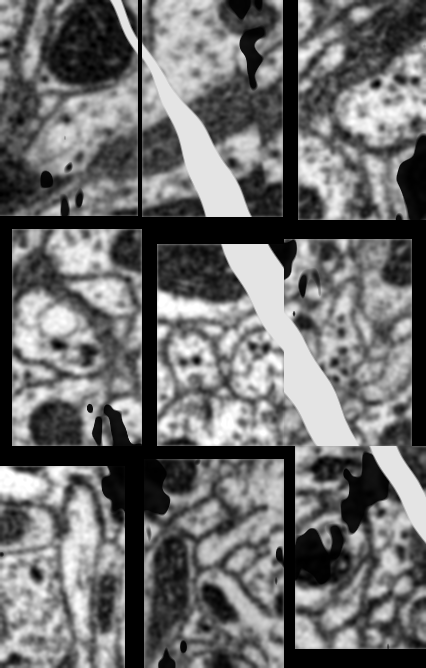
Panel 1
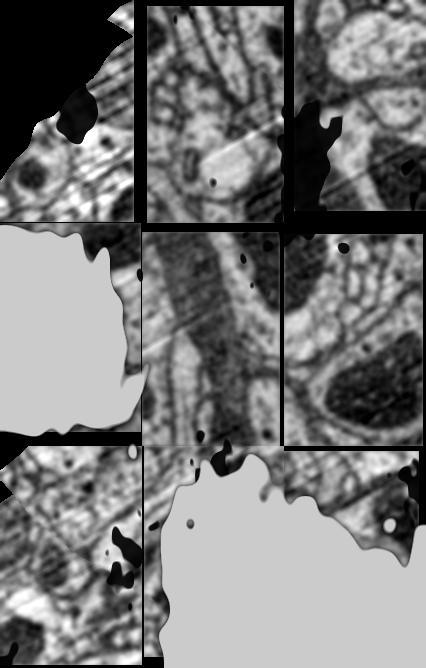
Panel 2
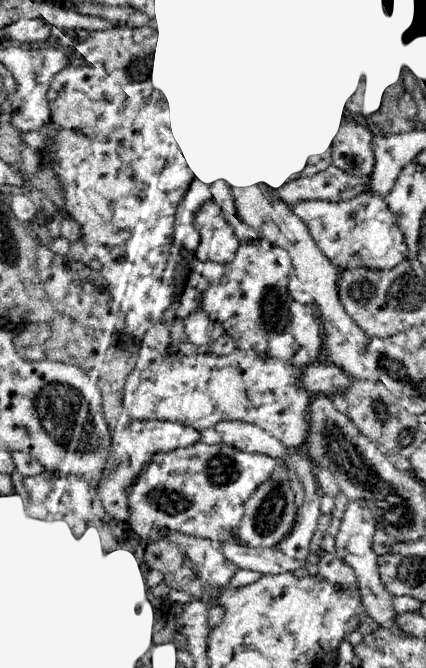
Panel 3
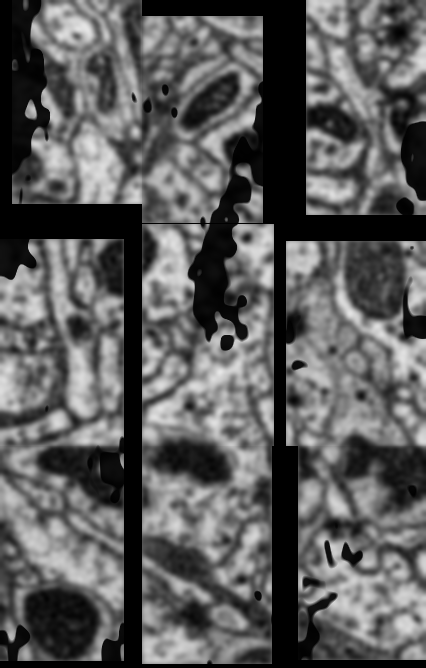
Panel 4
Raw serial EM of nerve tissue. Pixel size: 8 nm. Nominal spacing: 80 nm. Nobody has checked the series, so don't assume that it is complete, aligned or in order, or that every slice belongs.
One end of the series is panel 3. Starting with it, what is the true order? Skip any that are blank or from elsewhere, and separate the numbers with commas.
3, 4, 1, 2

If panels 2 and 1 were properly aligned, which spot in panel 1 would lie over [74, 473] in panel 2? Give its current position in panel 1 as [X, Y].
[1, 601]

